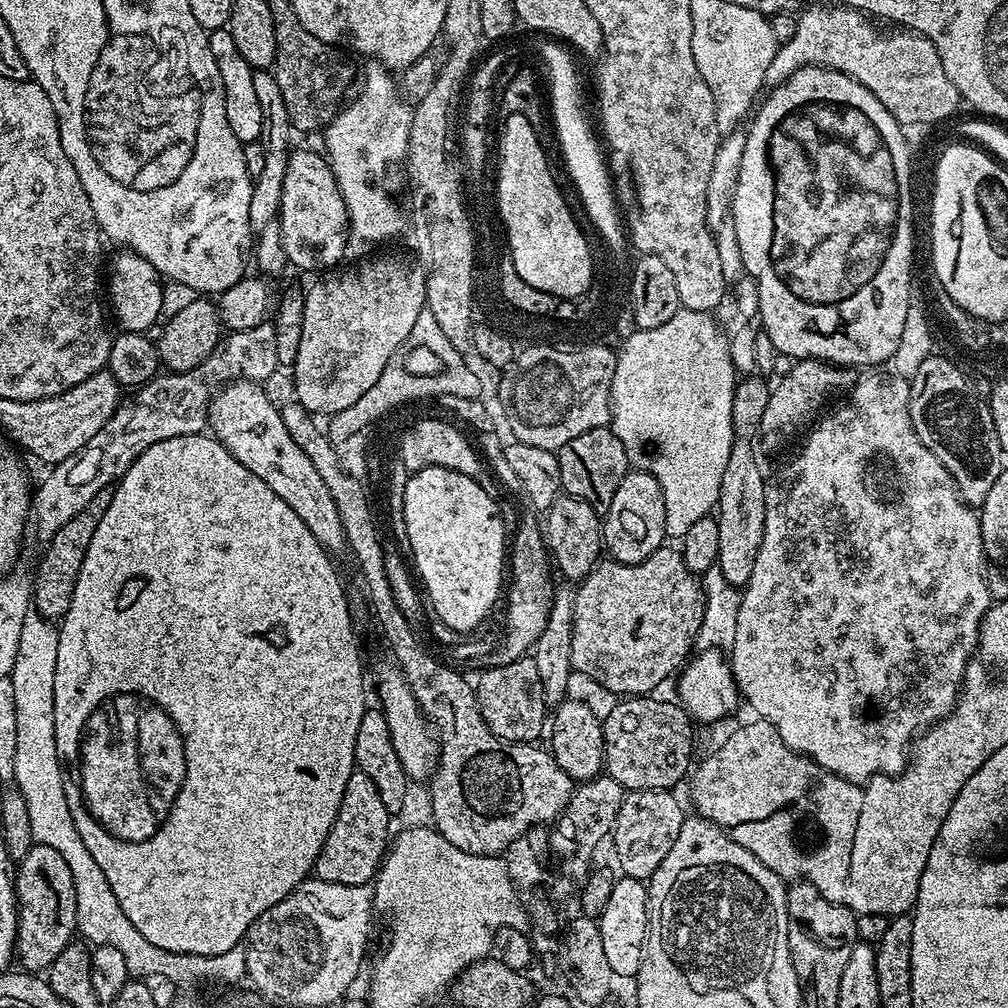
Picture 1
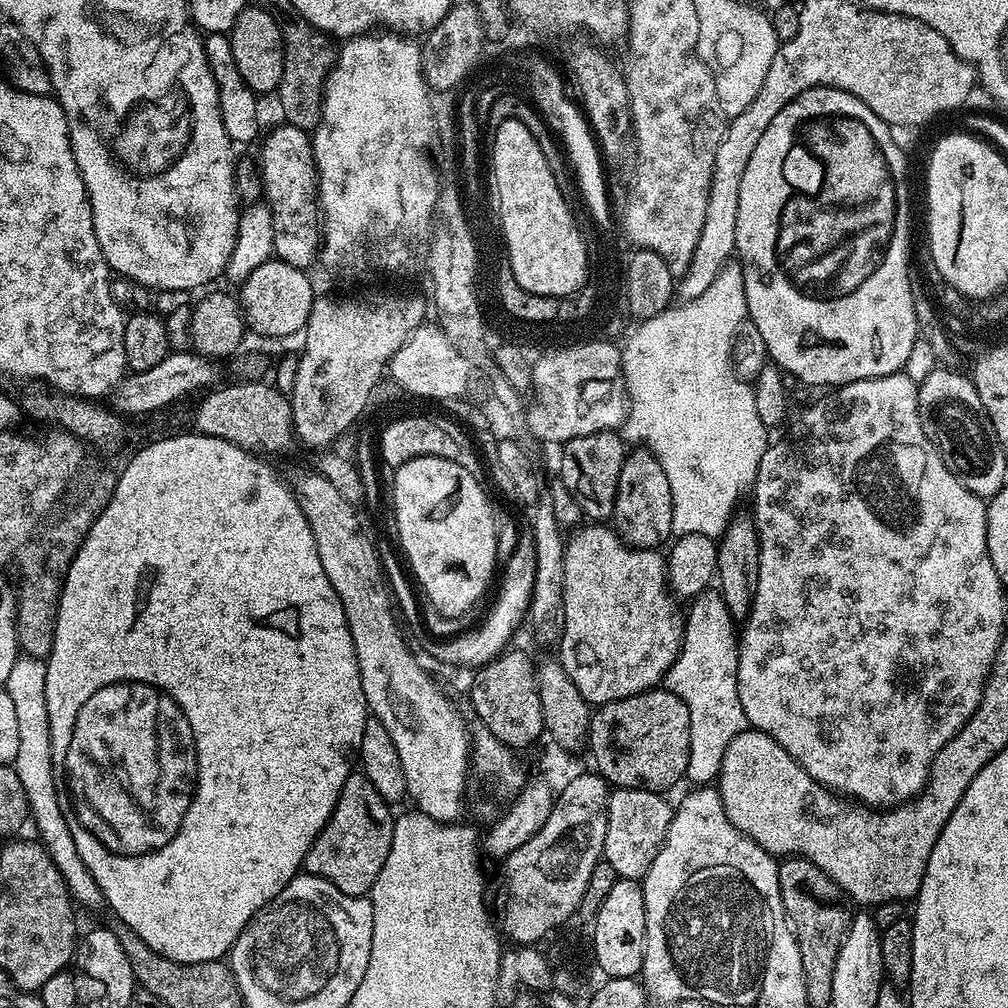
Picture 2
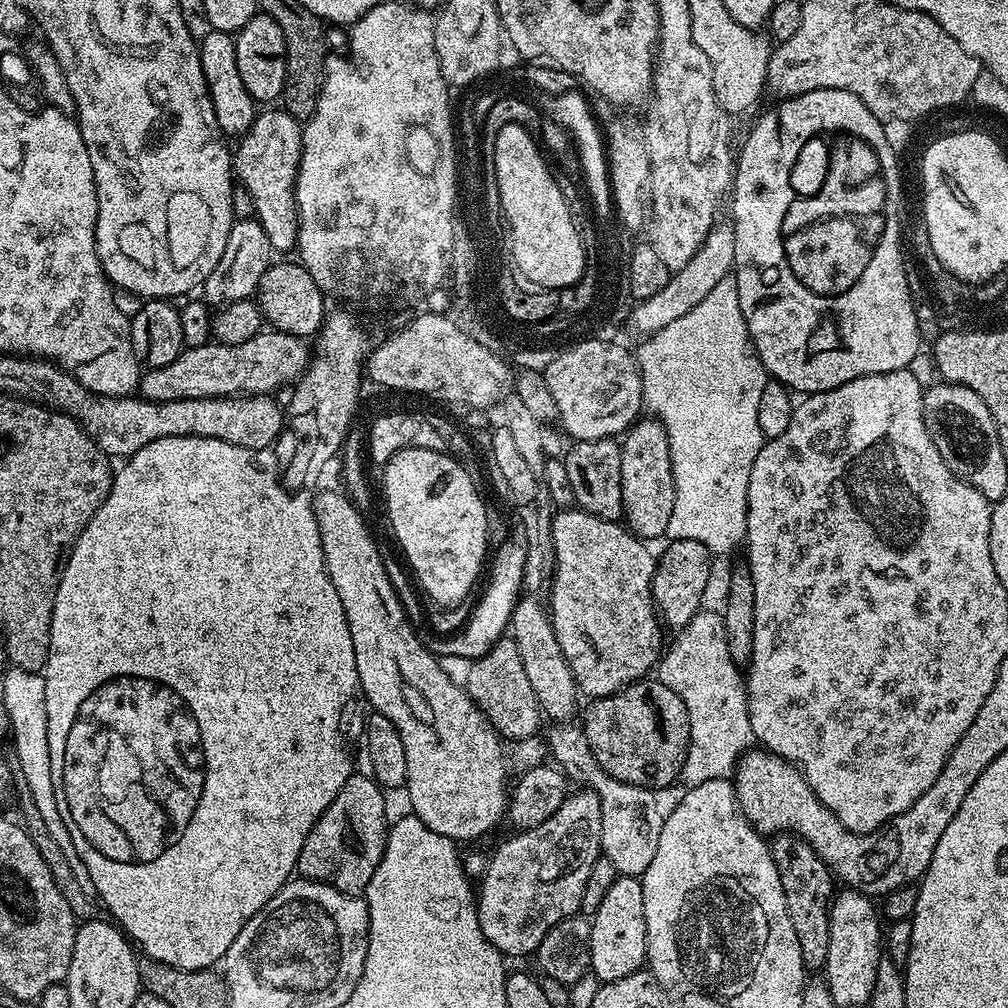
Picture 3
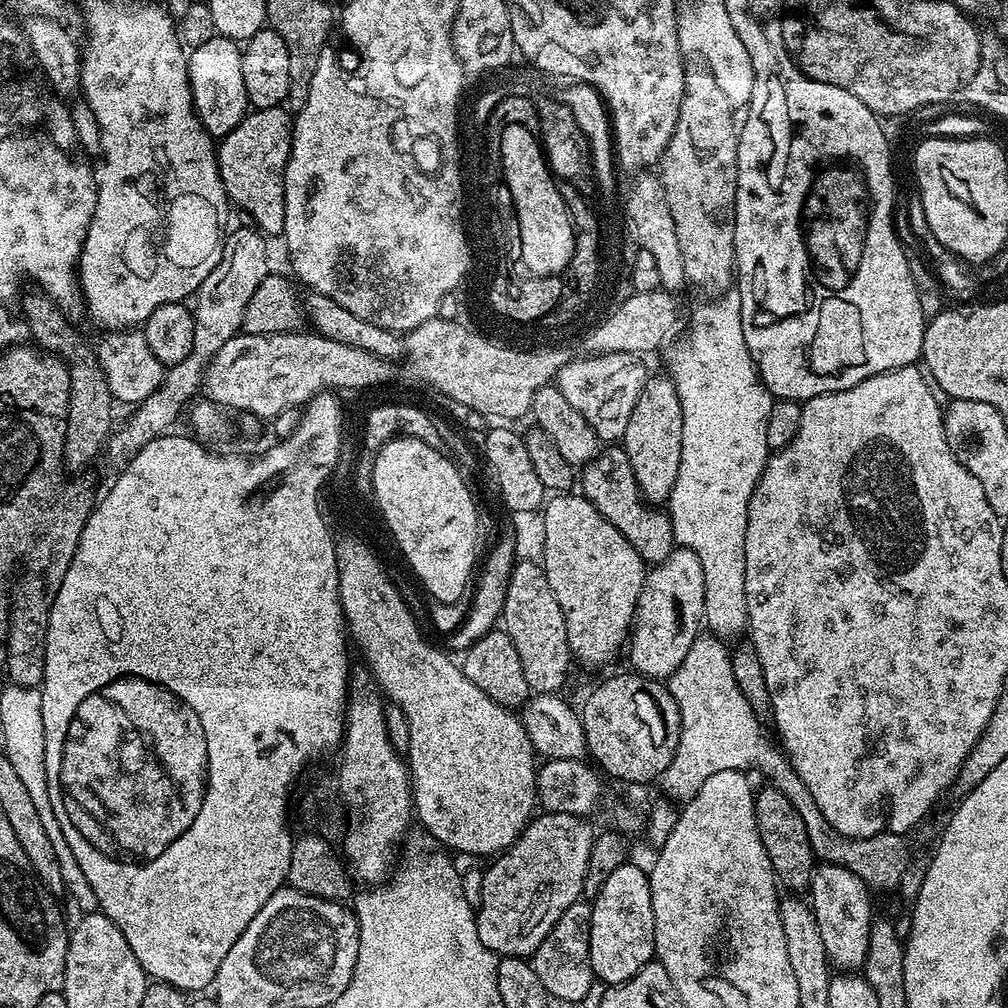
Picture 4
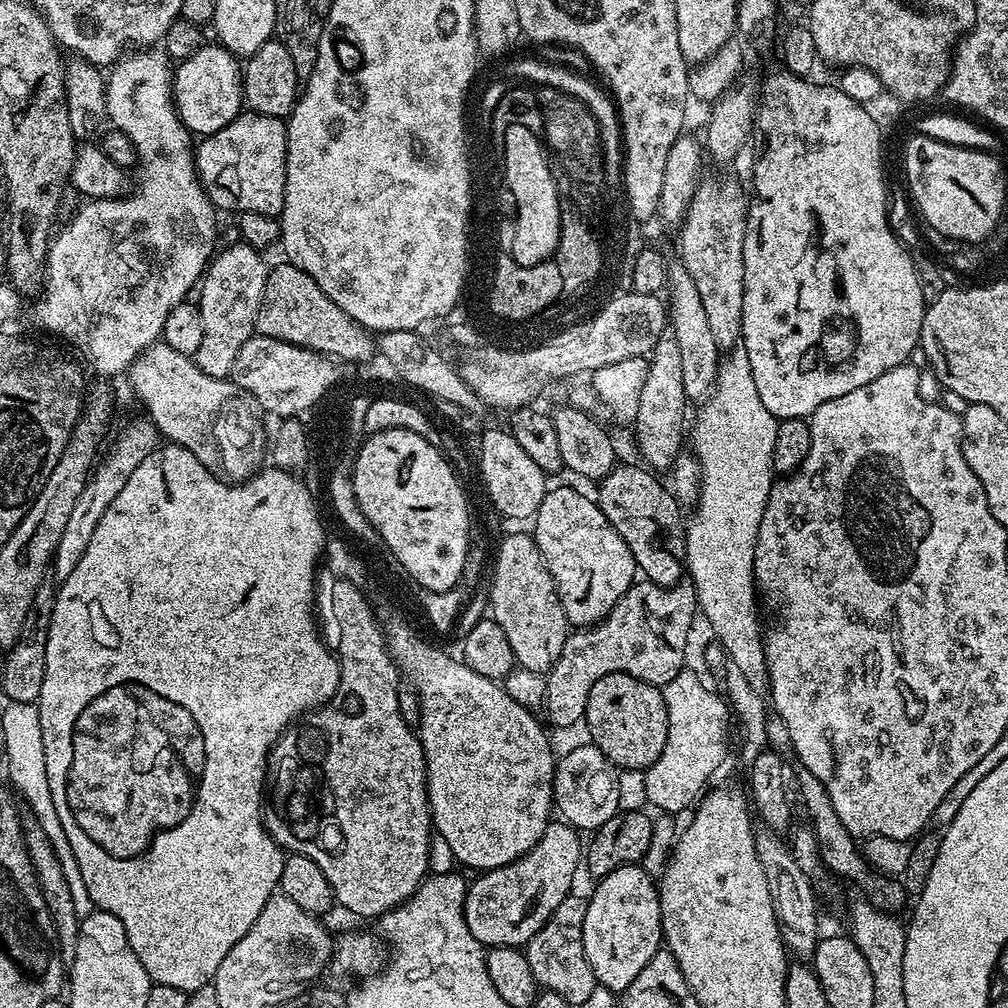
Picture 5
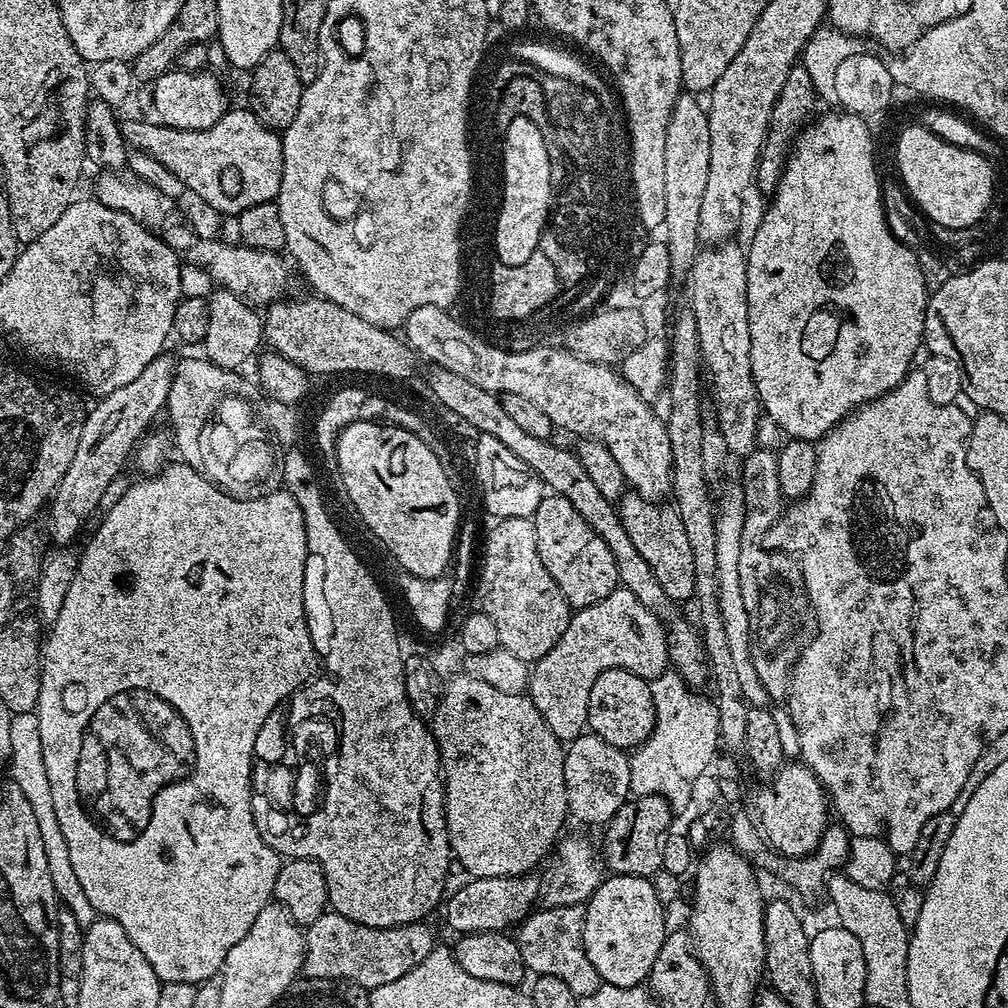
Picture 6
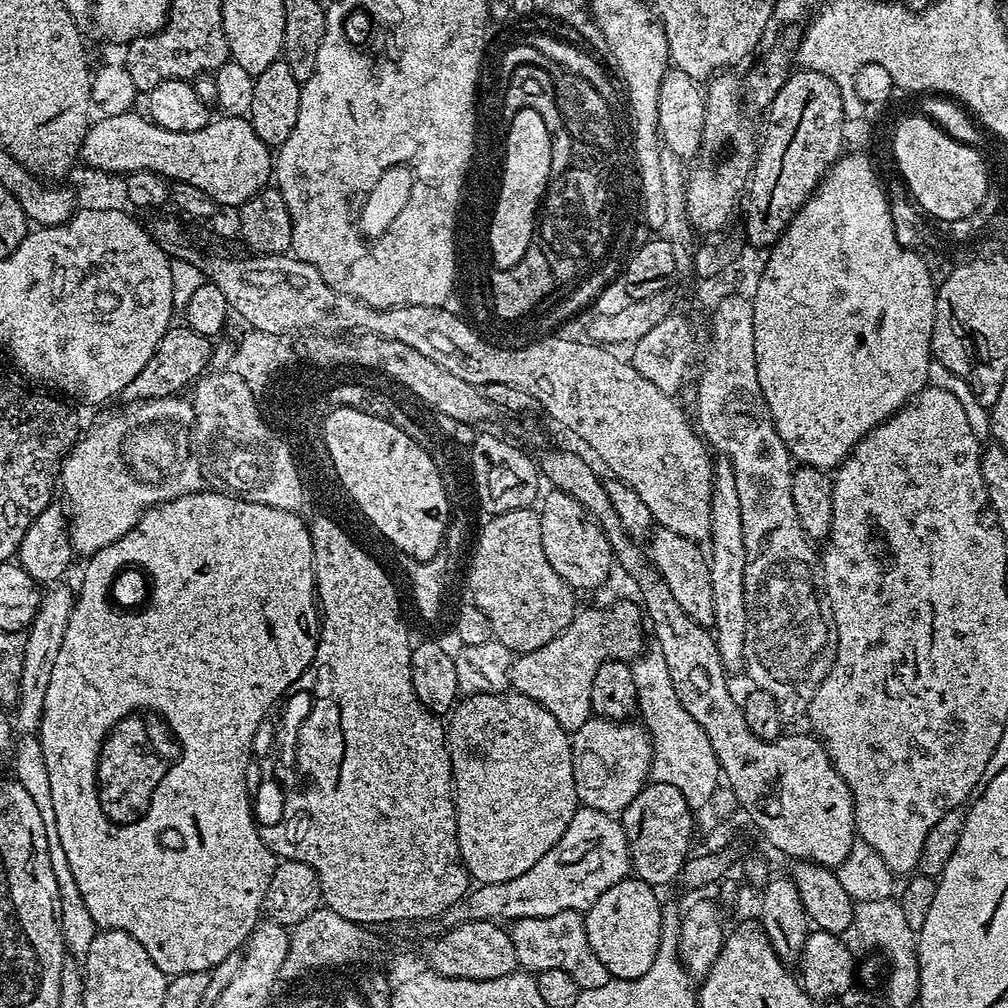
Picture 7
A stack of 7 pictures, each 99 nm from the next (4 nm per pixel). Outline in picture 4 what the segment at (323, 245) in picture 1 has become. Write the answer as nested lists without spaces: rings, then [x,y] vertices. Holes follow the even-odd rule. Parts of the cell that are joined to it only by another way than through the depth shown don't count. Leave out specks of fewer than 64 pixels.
[[[287,107],[257,108],[249,111],[229,136],[218,144],[220,177],[233,205],[244,208],[251,223],[265,237],[279,237],[286,222],[284,171],[292,149],[294,120]]]

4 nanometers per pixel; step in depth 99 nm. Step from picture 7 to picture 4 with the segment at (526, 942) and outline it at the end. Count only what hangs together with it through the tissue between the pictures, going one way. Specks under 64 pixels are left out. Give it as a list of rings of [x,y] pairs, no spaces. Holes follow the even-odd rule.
[[[581,898],[568,906],[566,912],[553,924],[553,928],[541,944],[530,955],[530,963],[534,974],[538,974],[538,982],[548,992],[553,1001],[565,1000],[568,1003],[581,1003],[586,994],[594,986],[592,967],[590,966],[590,918],[592,917],[592,905],[587,899]]]

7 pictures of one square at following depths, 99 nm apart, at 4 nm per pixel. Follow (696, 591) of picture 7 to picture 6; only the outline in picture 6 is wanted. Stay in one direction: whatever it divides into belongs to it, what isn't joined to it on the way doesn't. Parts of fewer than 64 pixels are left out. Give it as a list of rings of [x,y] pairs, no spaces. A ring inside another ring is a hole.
[[[628,490],[618,501],[620,521],[630,542],[634,542],[638,554],[650,562],[654,570],[654,578],[658,578],[658,586],[666,590],[669,601],[687,602],[694,594],[694,559],[690,550],[689,539],[686,538],[685,527],[675,507],[663,508],[663,503],[647,500],[639,493]]]

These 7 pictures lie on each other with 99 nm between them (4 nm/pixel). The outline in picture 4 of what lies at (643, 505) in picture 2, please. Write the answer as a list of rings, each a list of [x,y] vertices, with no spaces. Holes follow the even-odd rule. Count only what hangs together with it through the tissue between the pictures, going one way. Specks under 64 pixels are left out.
[[[652,374],[645,380],[634,414],[626,422],[622,447],[626,458],[630,458],[640,495],[653,506],[667,505],[678,478],[678,462],[682,462],[682,406],[671,376]]]

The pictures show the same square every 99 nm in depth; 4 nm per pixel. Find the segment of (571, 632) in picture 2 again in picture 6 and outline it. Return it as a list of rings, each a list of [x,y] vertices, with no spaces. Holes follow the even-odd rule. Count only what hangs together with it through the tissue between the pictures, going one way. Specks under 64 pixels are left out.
[[[555,494],[545,495],[531,521],[538,558],[542,558],[542,566],[550,570],[550,578],[558,582],[558,590],[562,590],[573,609],[602,602],[606,594],[616,589],[620,575],[614,554],[610,554],[610,546],[598,538],[598,534],[584,521],[582,514],[578,514],[578,510],[566,502],[566,498]]]

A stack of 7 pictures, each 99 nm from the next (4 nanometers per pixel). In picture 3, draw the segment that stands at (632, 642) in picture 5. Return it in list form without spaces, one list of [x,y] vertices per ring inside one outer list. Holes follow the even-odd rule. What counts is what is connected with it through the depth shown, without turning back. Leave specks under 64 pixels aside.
[[[674,540],[665,543],[664,553],[659,553],[656,562],[656,573],[652,579],[652,600],[656,604],[656,611],[663,623],[672,627],[672,630],[684,628],[694,618],[696,612],[701,611],[704,600],[704,591],[708,588],[708,579],[712,576],[712,553],[702,546],[702,542],[690,542],[689,540]]]

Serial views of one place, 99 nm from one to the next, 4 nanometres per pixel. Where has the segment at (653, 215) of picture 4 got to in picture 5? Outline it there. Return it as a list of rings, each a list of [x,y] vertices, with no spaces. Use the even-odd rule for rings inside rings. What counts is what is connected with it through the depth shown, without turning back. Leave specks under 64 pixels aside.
[[[669,263],[667,292],[666,310],[670,319],[670,331],[675,334],[678,350],[682,353],[682,386],[686,390],[689,401],[700,402],[707,397],[716,382],[716,371],[722,359],[722,348],[716,343],[714,334],[710,330],[710,318],[706,318],[706,310],[702,306],[698,286],[694,286],[694,278],[690,278],[684,264]]]

